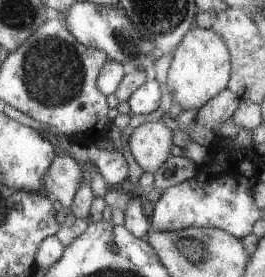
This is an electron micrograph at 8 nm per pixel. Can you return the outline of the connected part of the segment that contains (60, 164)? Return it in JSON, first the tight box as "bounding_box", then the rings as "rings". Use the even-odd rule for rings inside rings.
{"bounding_box":[45,156,85,207],"rings":[[[57,156],[51,172],[45,176],[48,193],[65,207],[73,207],[79,188],[85,180],[85,167],[71,156]]]}

